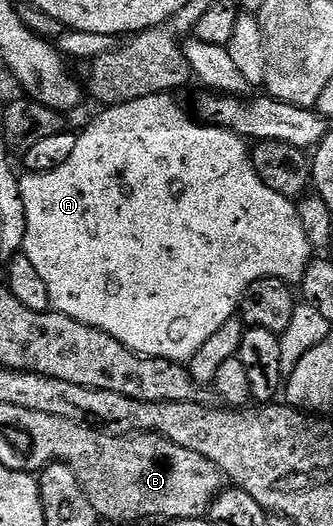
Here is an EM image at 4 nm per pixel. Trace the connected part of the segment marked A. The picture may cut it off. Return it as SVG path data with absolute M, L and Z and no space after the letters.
M169 92L152 94L134 102L124 102L121 106L111 106L102 109L100 111L102 114L85 131L80 131L77 134L75 152L71 152L69 159L63 164L59 164L59 168L55 168L51 172L43 172L42 174L25 172L20 175L19 181L21 184L21 199L25 209L25 244L23 252L27 256L27 260L31 260L33 267L39 271L39 277L42 278L43 284L47 284L47 296L51 296L52 309L58 314L65 314L71 320L79 320L91 328L99 328L103 332L107 332L107 336L119 340L119 344L123 344L128 350L134 350L137 354L143 354L147 358L166 358L172 362L185 364L188 363L190 358L195 356L195 352L199 352L199 348L203 348L203 344L207 344L207 340L211 340L211 336L215 336L215 331L220 326L227 324L227 320L238 313L243 292L247 292L247 288L251 288L251 284L255 284L255 280L260 278L282 278L282 280L290 284L300 283L301 277L305 275L305 270L309 267L311 261L311 247L307 240L307 232L297 215L296 205L290 199L279 196L279 192L271 192L271 188L267 188L267 184L263 184L263 180L259 180L259 176L253 167L251 150L247 145L246 139L239 137L232 130L224 130L221 126L207 126L204 122L191 116L191 114L189 118L188 112L173 98L176 97Z

